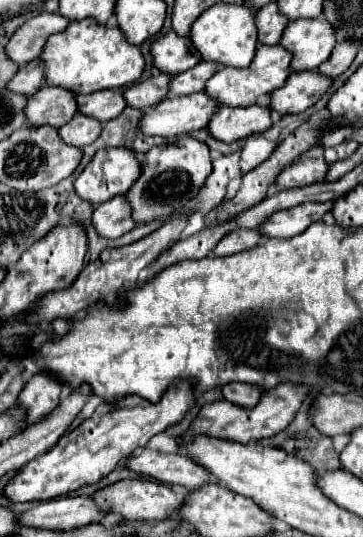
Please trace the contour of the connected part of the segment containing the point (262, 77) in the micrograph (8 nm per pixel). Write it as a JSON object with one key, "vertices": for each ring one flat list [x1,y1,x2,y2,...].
{"vertices":[[258,45,254,63,246,69,220,69,214,73,206,83,206,93,214,97,220,105,228,107,248,107,258,103,262,95,270,95,274,89,280,89,286,81,286,77,292,73,290,69,292,53,288,49,282,49,282,45]]}

